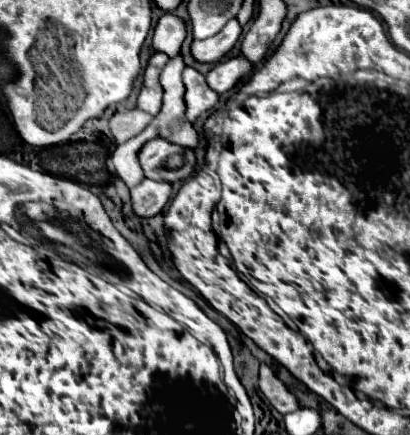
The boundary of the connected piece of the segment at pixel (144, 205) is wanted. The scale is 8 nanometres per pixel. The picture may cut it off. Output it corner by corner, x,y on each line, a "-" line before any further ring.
143,179
137,187
131,189
133,211
139,217
153,217
163,211
171,199
171,185
165,181

